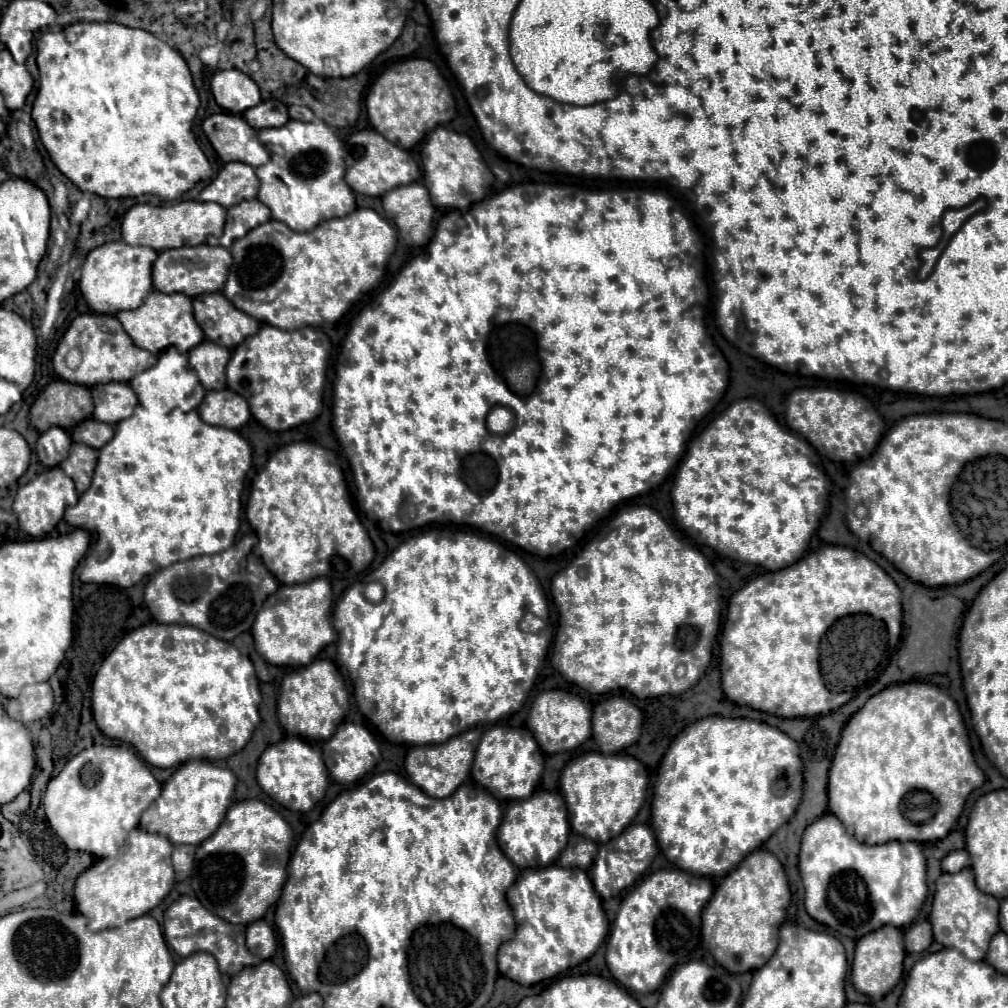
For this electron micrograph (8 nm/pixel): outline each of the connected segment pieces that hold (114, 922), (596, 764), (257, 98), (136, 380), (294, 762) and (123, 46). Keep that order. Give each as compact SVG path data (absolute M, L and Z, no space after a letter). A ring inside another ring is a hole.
M133 829L127 837L127 843L121 847L117 857L95 861L85 873L77 877L75 883L75 903L77 909L87 917L91 931L103 931L111 927L119 927L129 919L141 917L157 907L171 891L177 881L189 877L195 861L193 845L177 845L173 849L167 837L147 833L143 829ZM173 851L173 865L171 865Z
M585 753L561 773L561 795L565 797L571 829L595 843L617 837L637 815L647 793L647 769L631 755Z
M237 69L217 71L211 79L211 91L217 105L229 113L241 115L249 107L261 103L261 93L255 81Z
M175 349L161 353L159 361L151 369L145 369L137 377L133 377L129 385L137 393L137 405L143 405L153 415L167 415L173 409L183 409L183 413L197 411L199 403L205 397L203 385L199 385L195 371L187 365L187 355L177 353Z
M287 737L281 743L269 745L259 759L257 781L269 797L273 797L277 803L281 803L287 809L301 813L313 809L315 803L323 799L329 783L329 773L327 767L323 765L321 747L317 753L317 743L299 737Z
M79 21L63 31L41 32L37 41L37 66L39 69L39 91L37 99L33 103L33 121L39 133L39 139L43 147L47 149L51 161L57 165L57 169L83 193L95 193L105 199L121 199L121 197L139 197L139 195L157 195L165 201L179 199L185 191L189 191L195 183L211 177L211 165L203 151L199 149L195 135L191 131L193 117L199 109L199 95L195 91L191 73L179 51L157 39L153 33L145 29L137 29L119 25L119 23L87 23Z

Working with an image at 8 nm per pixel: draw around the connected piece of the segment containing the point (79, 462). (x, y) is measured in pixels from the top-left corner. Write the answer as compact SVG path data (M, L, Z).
M73 443L69 457L61 463L61 469L75 481L77 493L85 493L91 485L91 477L97 465L97 449L83 443Z

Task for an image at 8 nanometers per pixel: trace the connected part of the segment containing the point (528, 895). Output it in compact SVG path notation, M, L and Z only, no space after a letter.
M561 867L523 869L507 897L515 913L517 933L499 947L499 971L521 985L535 985L583 963L607 937L609 925L601 899L583 871Z

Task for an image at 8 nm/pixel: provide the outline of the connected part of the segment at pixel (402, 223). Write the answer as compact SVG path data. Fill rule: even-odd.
M421 183L401 185L383 195L383 211L399 229L405 243L423 247L433 237L435 207Z

